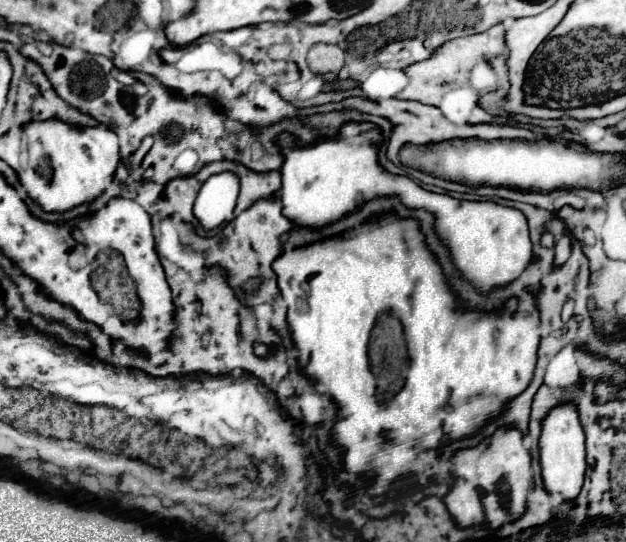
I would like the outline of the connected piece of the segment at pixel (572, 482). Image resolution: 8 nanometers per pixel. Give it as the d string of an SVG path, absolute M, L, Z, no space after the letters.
M574 402L558 404L544 416L538 446L540 446L540 466L542 466L544 488L560 500L574 500L582 488L584 472L586 472L584 430Z

